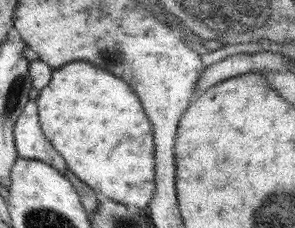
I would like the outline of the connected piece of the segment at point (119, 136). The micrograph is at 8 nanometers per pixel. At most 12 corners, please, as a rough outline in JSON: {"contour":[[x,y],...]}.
{"contour":[[55,70],[39,123],[101,199],[151,204],[152,126],[124,80]]}

